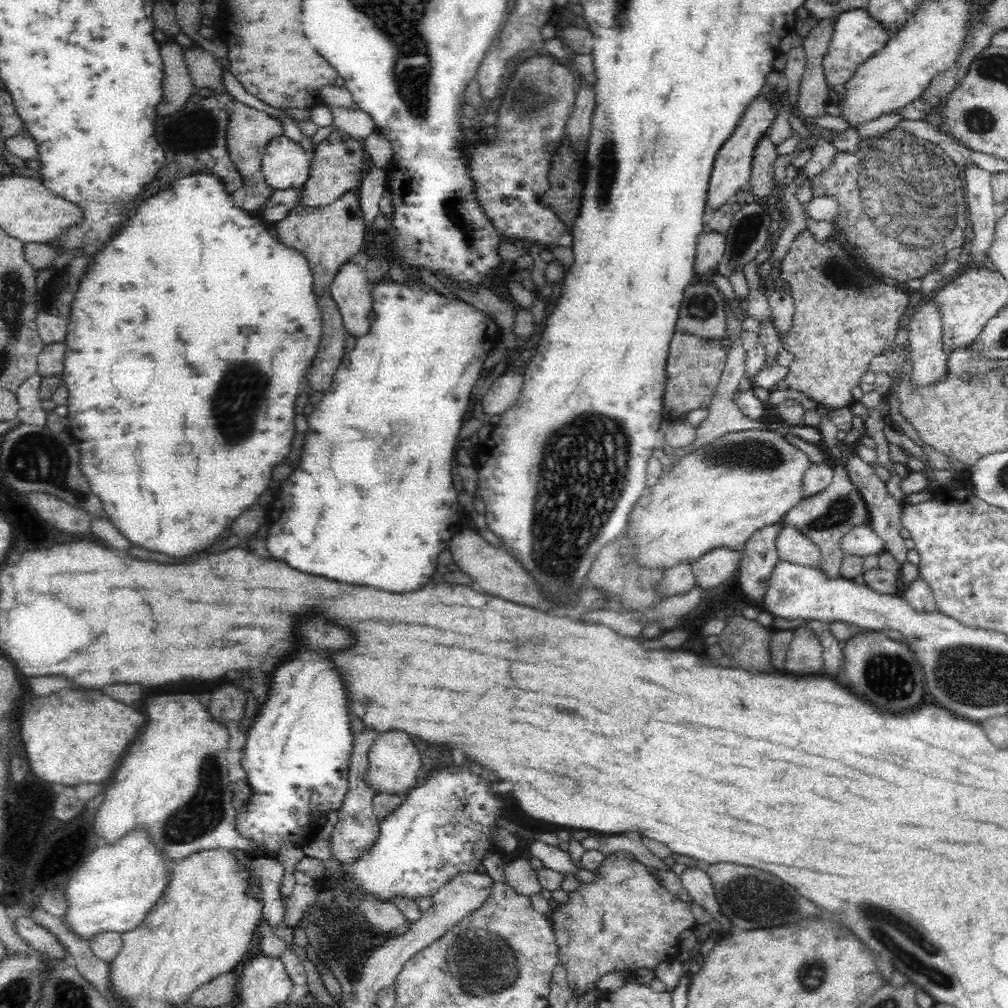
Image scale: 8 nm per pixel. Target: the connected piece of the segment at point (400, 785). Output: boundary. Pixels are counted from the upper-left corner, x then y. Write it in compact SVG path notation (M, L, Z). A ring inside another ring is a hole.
M400 732L380 733L372 743L368 753L369 770L364 774L364 781L376 793L398 794L405 793L418 782L418 773L422 766L420 755L408 734Z

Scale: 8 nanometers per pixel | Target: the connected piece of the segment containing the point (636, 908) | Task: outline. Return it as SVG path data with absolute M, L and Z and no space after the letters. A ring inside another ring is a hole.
M610 855L604 858L596 878L604 878L604 882L584 882L580 890L570 894L570 902L566 906L562 904L554 908L554 914L550 919L559 949L559 962L567 970L569 986L580 995L595 988L596 982L604 974L624 970L634 974L640 968L655 969L661 962L675 958L680 949L680 932L693 929L697 924L689 904L664 889L664 886L656 881L651 868L648 870L647 866L633 858L624 855Z

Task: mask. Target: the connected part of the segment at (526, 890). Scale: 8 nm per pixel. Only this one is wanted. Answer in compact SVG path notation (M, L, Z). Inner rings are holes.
M526 859L505 864L504 876L508 885L528 898L540 894L544 889L539 885L537 870L532 868L530 861Z

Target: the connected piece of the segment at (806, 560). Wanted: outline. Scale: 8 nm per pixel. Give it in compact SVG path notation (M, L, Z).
M783 527L776 544L781 560L821 570L821 550L794 527Z

